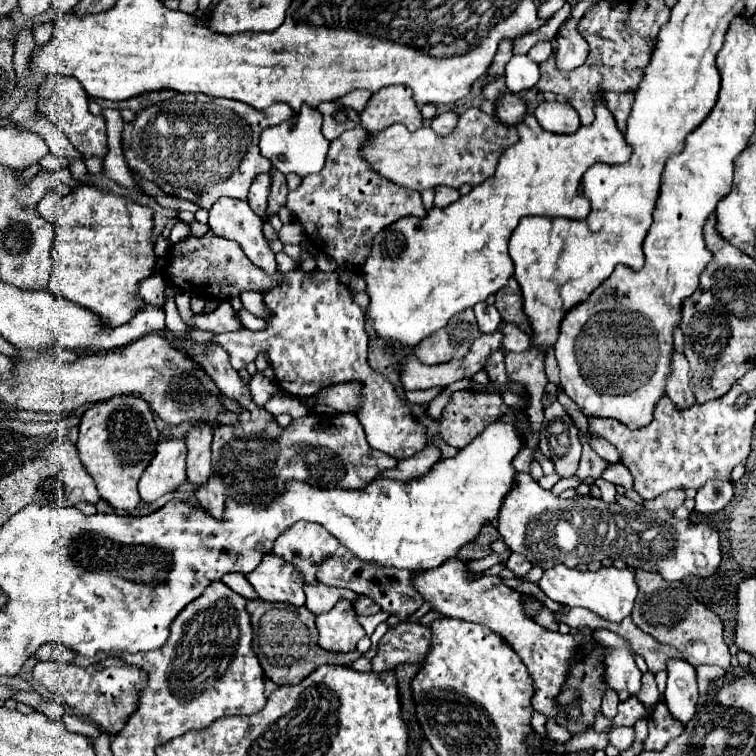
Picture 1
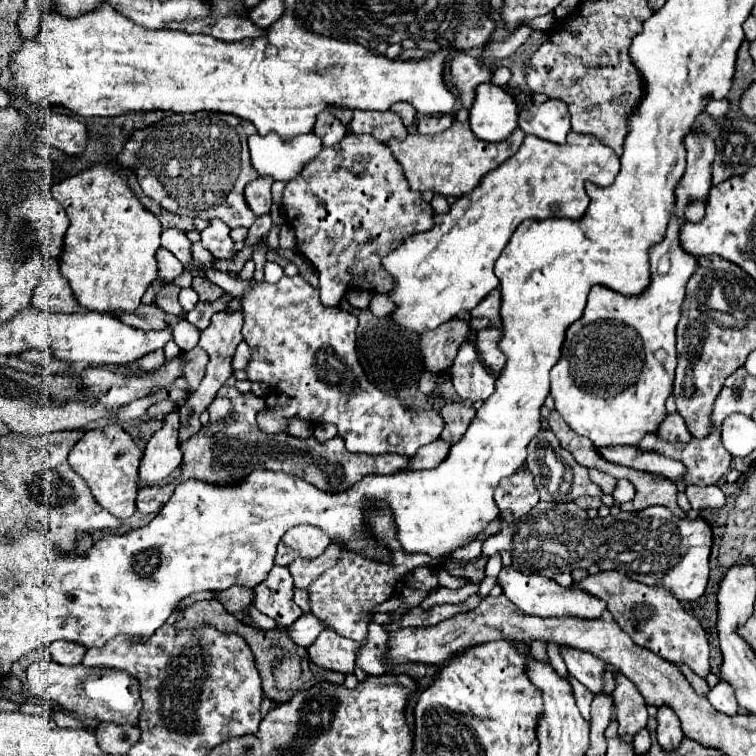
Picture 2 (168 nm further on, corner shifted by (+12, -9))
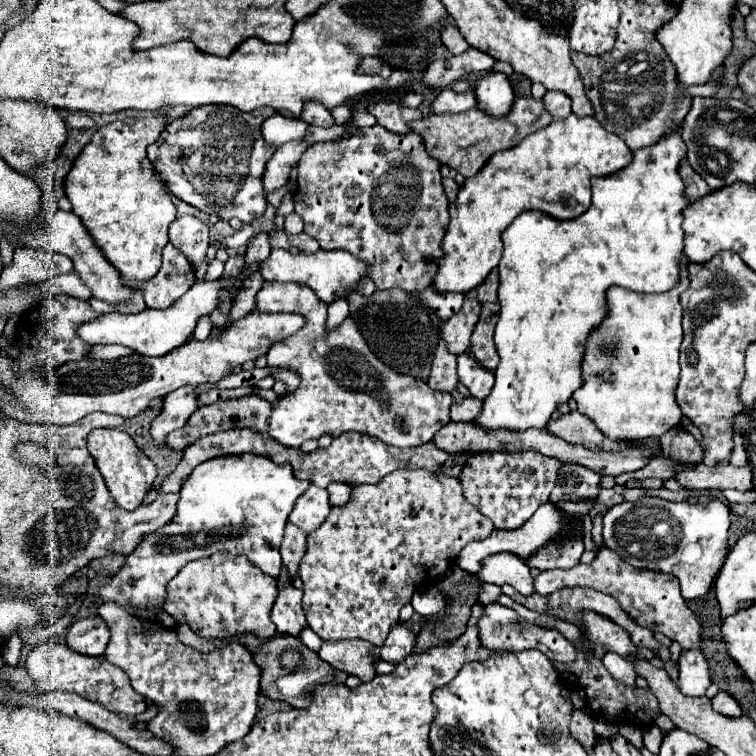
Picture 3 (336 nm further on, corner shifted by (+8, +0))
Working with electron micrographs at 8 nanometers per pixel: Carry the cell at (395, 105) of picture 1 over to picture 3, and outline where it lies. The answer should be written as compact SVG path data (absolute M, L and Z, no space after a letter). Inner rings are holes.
M376 102L368 106L368 112L376 118L376 122L380 126L384 126L386 130L394 132L394 134L404 134L408 132L408 120L420 120L422 114L420 110L414 108L404 108L400 104L388 104L388 102Z

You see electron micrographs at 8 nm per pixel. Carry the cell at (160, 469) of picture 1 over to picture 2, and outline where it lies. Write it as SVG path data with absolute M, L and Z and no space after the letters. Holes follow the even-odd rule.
M176 409L164 415L162 427L152 433L146 443L144 457L140 463L140 487L164 483L172 471L182 463L182 451L178 447L178 413Z

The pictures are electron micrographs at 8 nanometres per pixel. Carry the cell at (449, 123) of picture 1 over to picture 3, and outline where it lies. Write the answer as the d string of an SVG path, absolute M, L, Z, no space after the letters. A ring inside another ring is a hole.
M446 88L434 98L434 102L430 104L430 112L432 114L456 114L472 106L476 106L476 98L472 96L472 90L468 90L466 94L456 94L454 90Z

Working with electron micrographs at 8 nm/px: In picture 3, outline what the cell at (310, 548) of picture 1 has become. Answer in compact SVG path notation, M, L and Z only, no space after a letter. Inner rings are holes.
M314 486L308 492L304 492L304 496L300 496L300 500L296 502L288 520L294 526L298 526L300 530L304 530L306 534L310 534L316 528L320 528L320 524L326 520L328 512L330 512L328 492L324 488Z

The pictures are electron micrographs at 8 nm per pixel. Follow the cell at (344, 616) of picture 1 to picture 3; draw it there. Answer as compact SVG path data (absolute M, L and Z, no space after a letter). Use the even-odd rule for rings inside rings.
M324 640L318 654L332 668L354 674L362 682L368 682L376 676L374 662L380 660L380 648L364 640Z

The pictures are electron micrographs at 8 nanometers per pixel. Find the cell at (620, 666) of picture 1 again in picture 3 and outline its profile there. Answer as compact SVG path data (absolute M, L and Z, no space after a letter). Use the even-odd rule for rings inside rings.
M488 604L486 606L486 614L480 618L478 622L478 630L480 630L480 642L490 648L490 650L524 650L524 648L536 648L540 652L544 652L552 662L562 662L562 664L572 664L578 656L576 646L566 640L558 630L554 628L542 628L542 626L532 626L526 624L524 618L520 618L512 608L506 608L502 604Z

